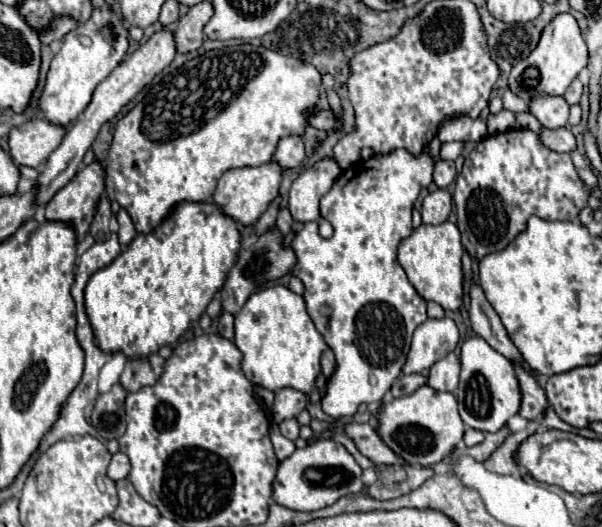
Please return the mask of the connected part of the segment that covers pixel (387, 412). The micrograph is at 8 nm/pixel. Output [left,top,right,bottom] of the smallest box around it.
[375,384,465,466]

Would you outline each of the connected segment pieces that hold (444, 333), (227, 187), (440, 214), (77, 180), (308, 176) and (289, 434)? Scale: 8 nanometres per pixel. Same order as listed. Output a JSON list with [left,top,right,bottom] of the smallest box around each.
[[403,318,459,374],[213,160,281,226],[421,190,453,224],[45,162,105,242],[287,158,341,238],[279,418,299,440]]

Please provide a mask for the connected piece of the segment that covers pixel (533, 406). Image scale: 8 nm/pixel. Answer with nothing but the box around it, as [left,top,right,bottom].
[515,366,549,420]

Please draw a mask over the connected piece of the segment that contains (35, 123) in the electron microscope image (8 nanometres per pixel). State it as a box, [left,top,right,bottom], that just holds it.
[9,116,67,168]

